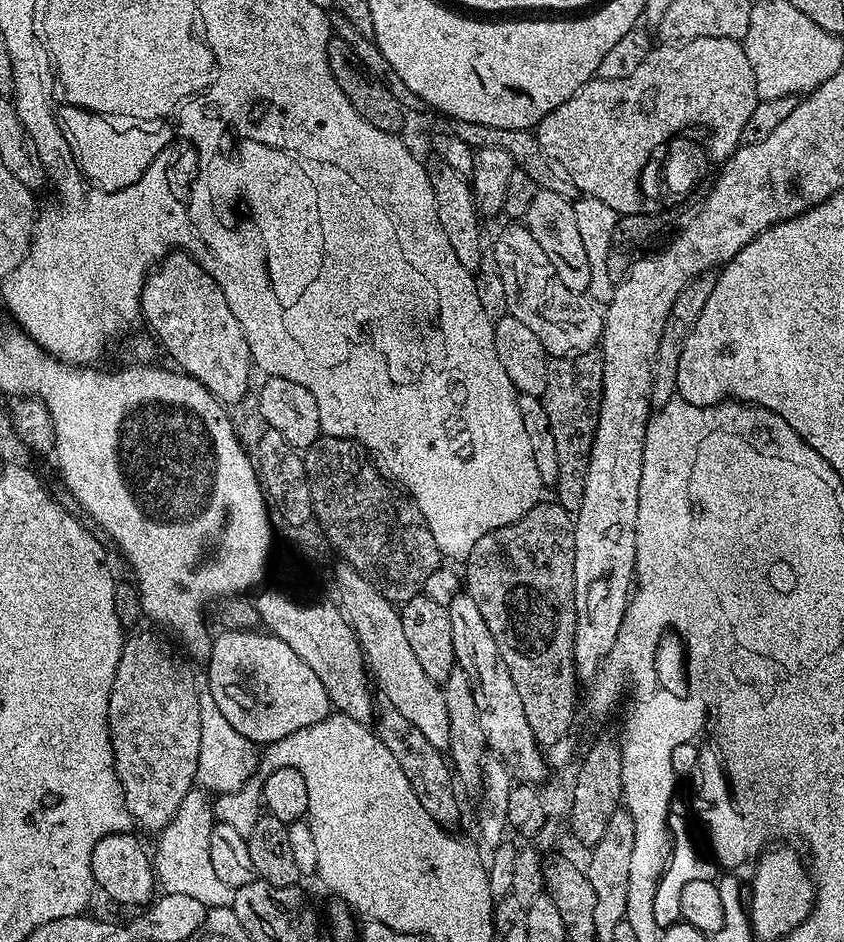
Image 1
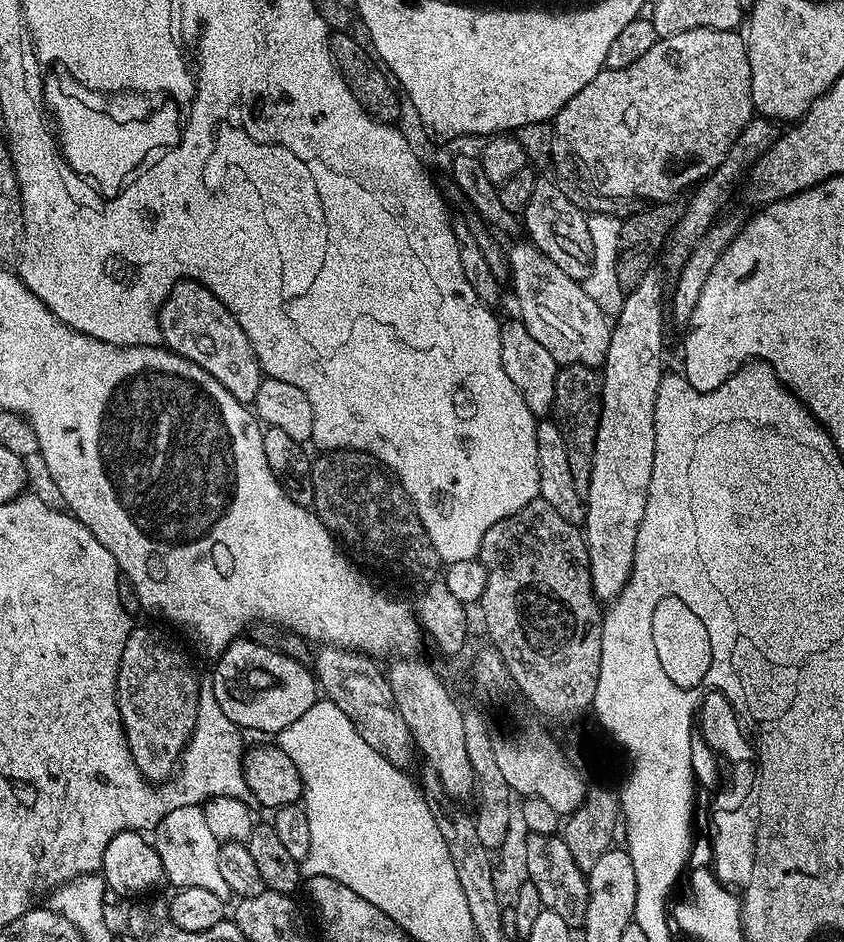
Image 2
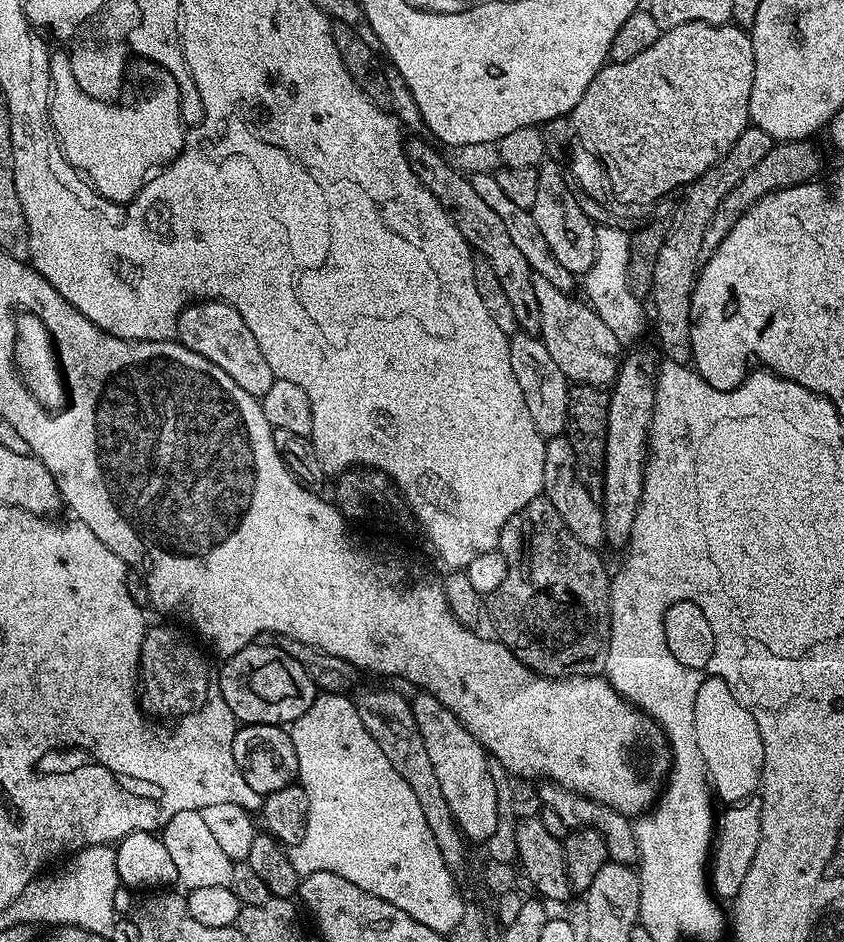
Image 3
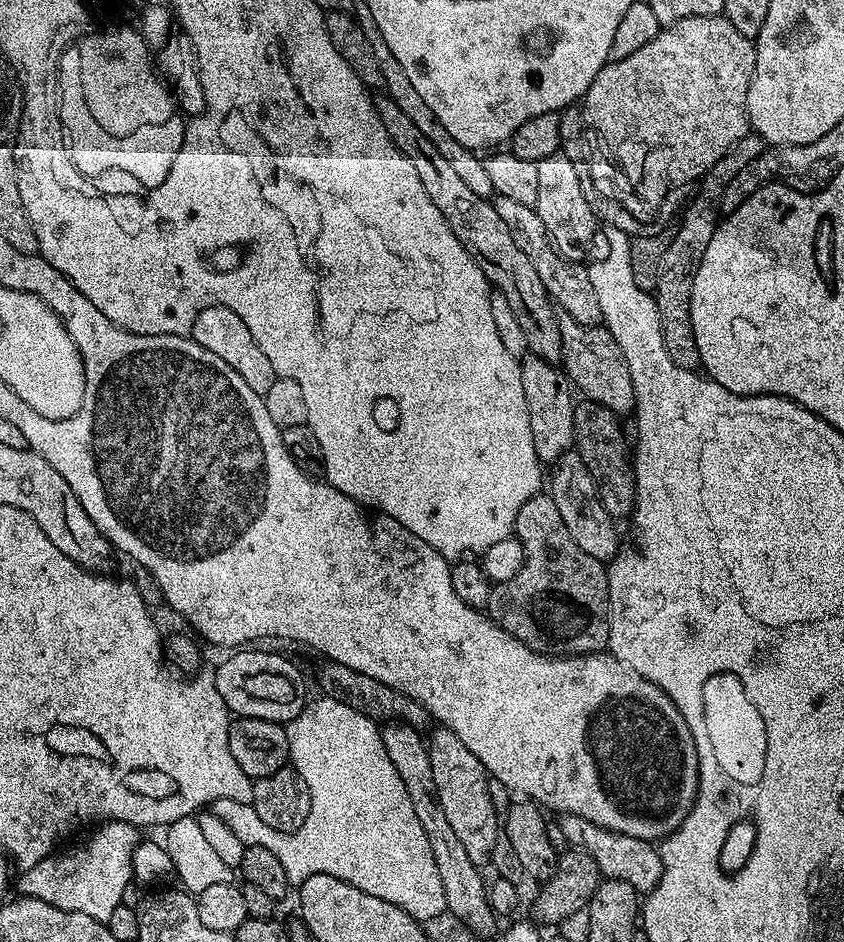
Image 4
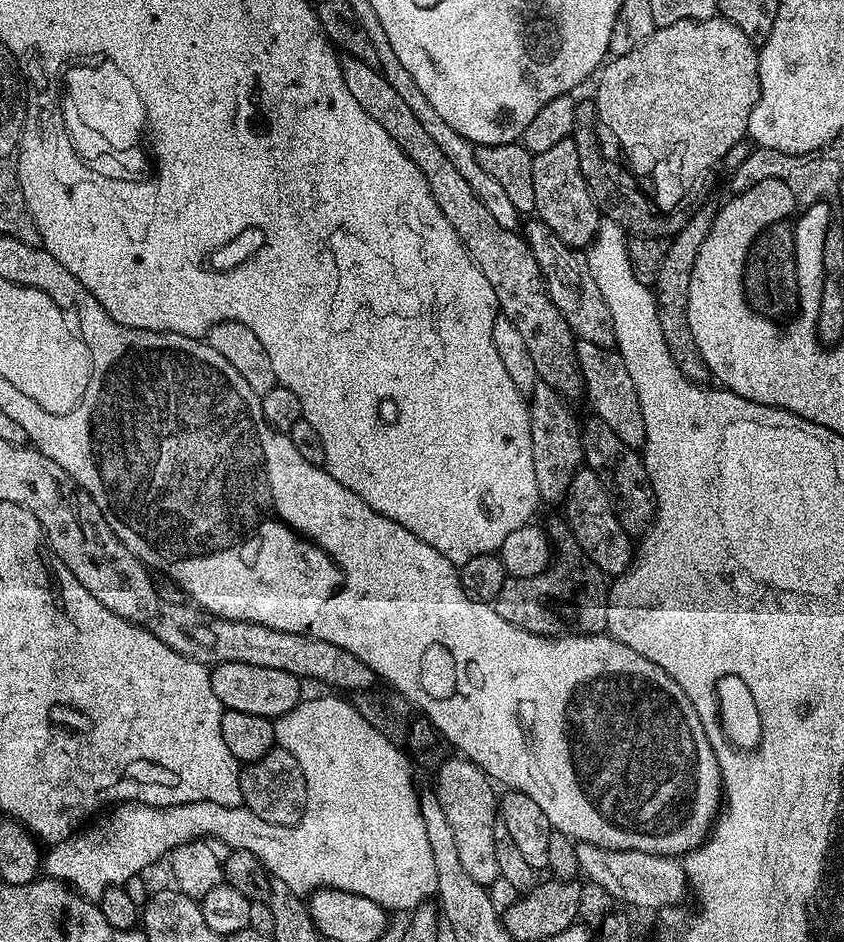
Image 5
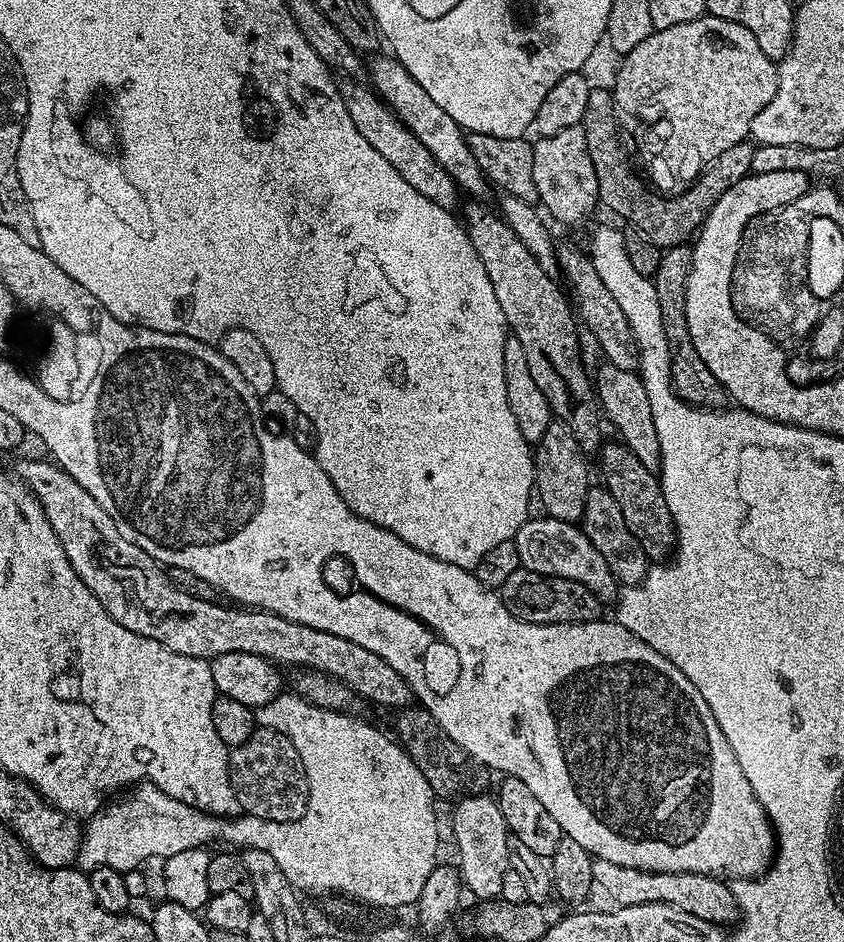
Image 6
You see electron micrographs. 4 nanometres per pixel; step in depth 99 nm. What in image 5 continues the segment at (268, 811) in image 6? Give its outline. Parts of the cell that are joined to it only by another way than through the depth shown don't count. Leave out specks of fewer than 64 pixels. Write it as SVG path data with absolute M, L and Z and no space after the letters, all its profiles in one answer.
M273 747L256 763L241 769L243 805L259 823L292 827L302 818L306 806L306 780L297 759L284 748Z

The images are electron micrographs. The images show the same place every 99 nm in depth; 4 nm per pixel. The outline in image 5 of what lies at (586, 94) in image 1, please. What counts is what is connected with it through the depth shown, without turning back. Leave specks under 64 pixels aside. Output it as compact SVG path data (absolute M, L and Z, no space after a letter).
M717 14L708 20L683 20L674 26L657 28L638 50L609 59L596 84L596 118L606 120L631 152L636 172L656 192L664 208L672 207L684 188L694 186L701 176L709 175L734 145L748 136L750 114L760 96L760 53L734 22Z

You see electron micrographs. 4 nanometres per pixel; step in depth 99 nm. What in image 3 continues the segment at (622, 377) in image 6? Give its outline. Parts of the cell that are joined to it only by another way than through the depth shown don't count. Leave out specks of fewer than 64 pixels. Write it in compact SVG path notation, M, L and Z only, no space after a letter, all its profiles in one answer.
M533 275L532 282L540 311L538 335L546 350L550 350L554 362L558 362L558 370L562 370L569 382L607 389L616 380L622 356L622 345L614 330L598 318L591 304L583 299L575 300L572 292L558 290L554 282L548 282L541 276Z

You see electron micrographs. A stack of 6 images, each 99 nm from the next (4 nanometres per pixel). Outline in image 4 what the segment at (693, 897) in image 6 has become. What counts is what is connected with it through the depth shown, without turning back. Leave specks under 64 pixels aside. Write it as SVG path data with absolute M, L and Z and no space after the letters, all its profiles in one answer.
M564 814L558 821L562 826L563 837L566 838L568 848L590 854L590 858L598 862L598 870L603 879L630 882L630 886L634 886L638 894L647 894L658 886L664 867L659 847L653 841L623 836L614 830L594 826L594 822L577 816Z

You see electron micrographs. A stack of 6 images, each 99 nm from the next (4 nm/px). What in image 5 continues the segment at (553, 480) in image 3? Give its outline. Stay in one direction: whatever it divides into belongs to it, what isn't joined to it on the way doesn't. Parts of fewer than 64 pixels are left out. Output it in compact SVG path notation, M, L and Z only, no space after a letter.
M581 466L574 474L574 482L570 482L570 490L563 501L563 515L568 528L572 532L572 540L577 549L592 563L600 567L605 577L615 578L624 575L632 567L634 559L634 540L628 535L616 517L616 509L612 497L602 486L598 474L587 466Z

